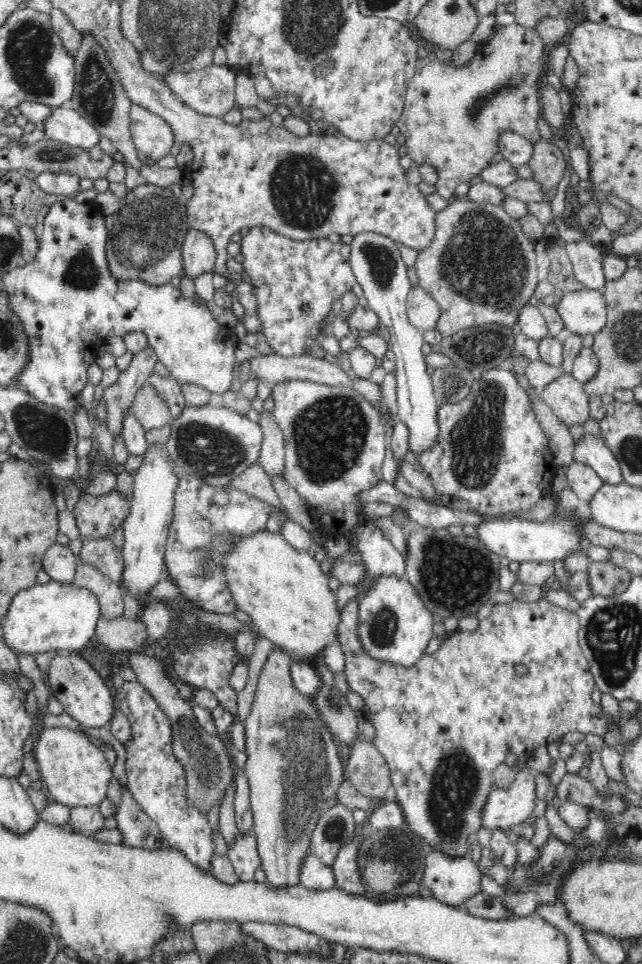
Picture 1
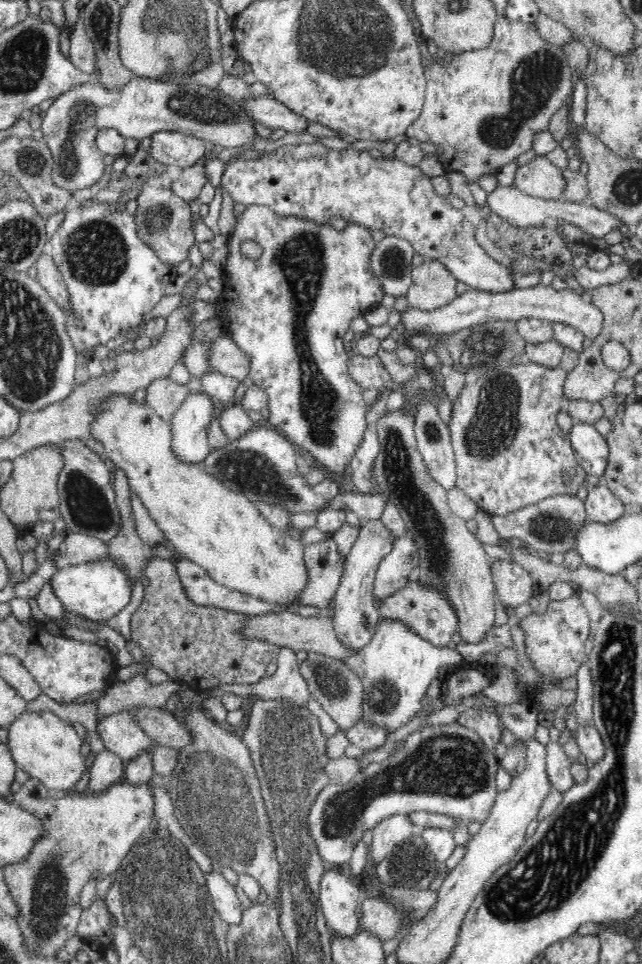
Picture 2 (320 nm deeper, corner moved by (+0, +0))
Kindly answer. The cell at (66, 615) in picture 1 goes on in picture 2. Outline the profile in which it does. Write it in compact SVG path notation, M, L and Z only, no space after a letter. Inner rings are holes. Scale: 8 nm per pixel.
M108 556L79 565L60 566L50 578L50 582L65 611L73 612L98 624L106 623L125 609L132 598L133 588L127 572L121 570L120 565L114 563Z

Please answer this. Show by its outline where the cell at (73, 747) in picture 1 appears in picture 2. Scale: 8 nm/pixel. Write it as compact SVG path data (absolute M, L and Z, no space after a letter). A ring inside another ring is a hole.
M25 711L7 729L7 744L18 769L37 778L50 790L74 790L76 782L85 770L86 756L81 750L82 740L72 725L51 711Z

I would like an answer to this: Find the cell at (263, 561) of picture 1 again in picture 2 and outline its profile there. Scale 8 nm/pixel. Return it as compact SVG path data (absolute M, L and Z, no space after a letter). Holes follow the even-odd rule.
M110 395L100 406L94 422L89 426L92 438L102 442L104 457L121 468L127 476L131 490L140 498L145 509L156 521L168 542L184 557L211 576L216 583L232 591L251 594L273 604L281 604L295 612L300 593L308 586L308 569L304 562L305 545L290 535L286 529L275 528L244 495L224 486L220 479L206 471L201 463L188 465L172 453L172 425L165 421L146 403L137 402L132 395Z

